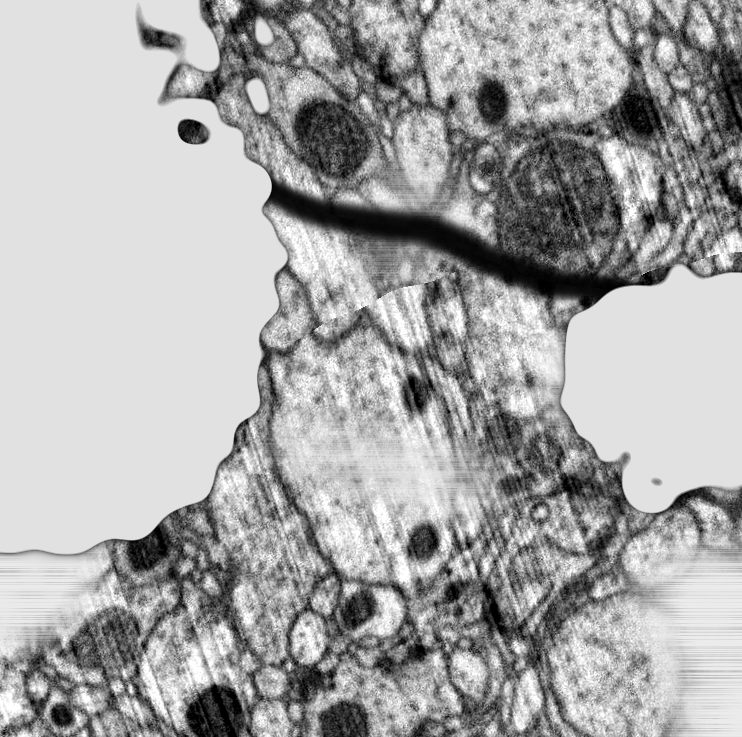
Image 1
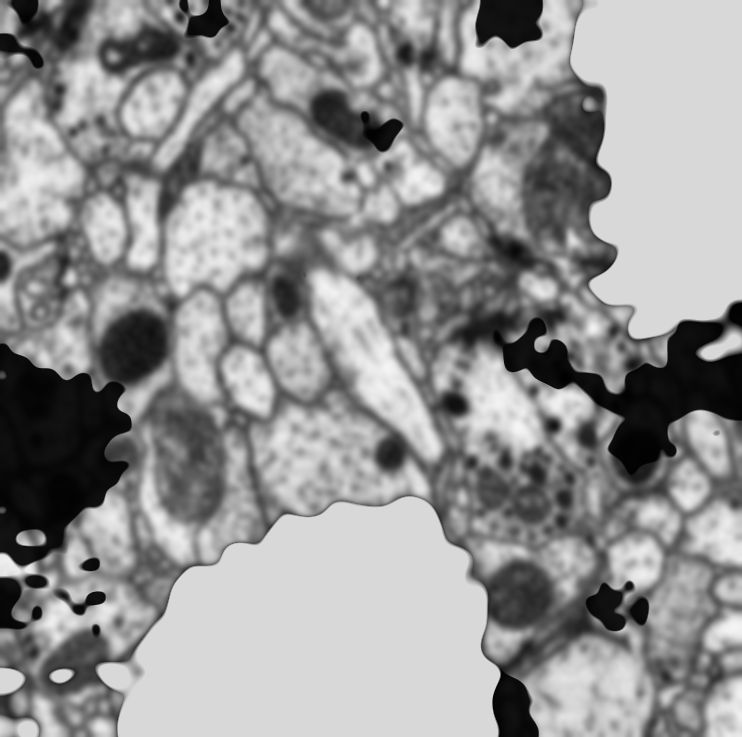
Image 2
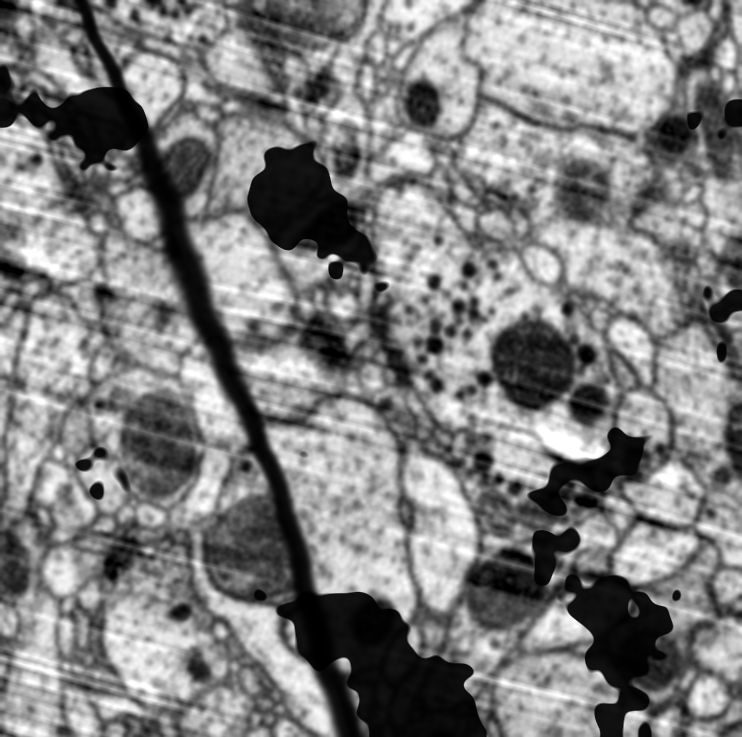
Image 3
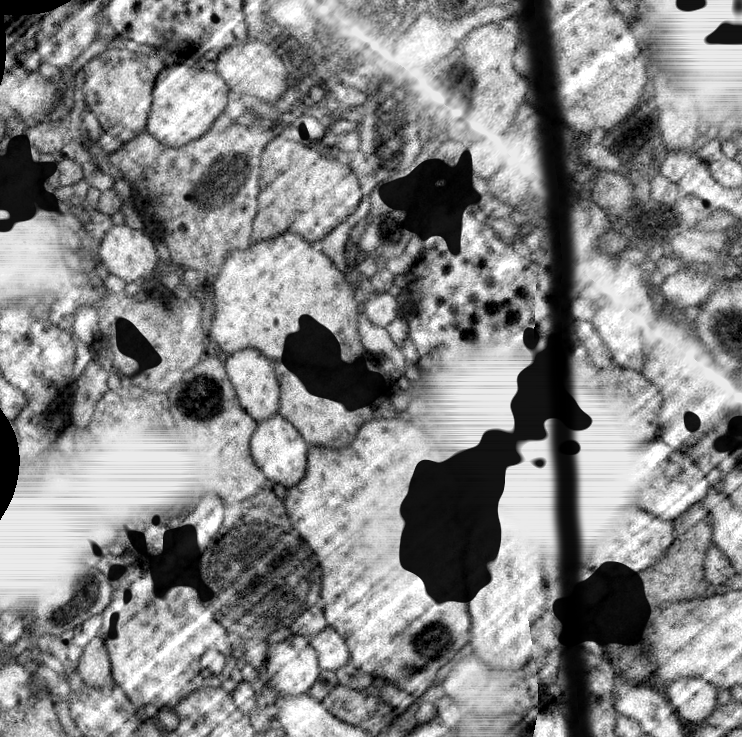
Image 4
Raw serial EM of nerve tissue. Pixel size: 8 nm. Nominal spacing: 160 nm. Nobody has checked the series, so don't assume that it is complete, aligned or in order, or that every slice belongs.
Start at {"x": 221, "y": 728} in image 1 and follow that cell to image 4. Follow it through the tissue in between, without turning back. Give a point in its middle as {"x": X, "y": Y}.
{"x": 157, "y": 628}

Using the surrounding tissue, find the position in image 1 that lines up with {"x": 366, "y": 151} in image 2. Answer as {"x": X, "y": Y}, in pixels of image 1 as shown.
{"x": 333, "y": 172}

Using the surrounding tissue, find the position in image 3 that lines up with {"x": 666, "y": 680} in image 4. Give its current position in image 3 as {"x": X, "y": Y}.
{"x": 679, "y": 691}

